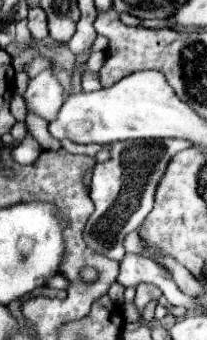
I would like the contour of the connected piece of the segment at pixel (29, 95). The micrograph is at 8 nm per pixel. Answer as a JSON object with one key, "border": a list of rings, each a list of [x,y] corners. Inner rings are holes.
{"border":[[[46,70],[30,80],[22,98],[26,100],[28,110],[40,114],[46,120],[54,120],[60,104],[64,102],[64,88],[60,88],[54,72]]]}

